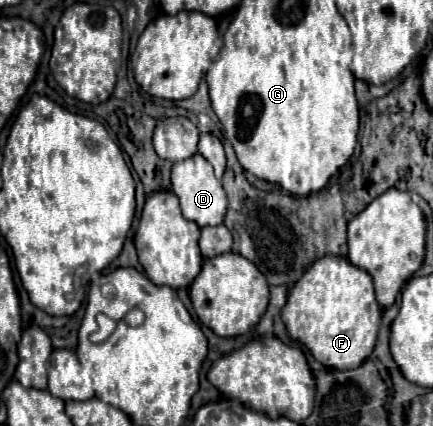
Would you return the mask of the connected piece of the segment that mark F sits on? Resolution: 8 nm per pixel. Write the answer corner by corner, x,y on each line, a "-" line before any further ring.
338,256
316,260
296,282
282,308
282,320
290,338
302,342
320,364
332,370
358,368
372,354
380,316
382,308
376,302
370,274

